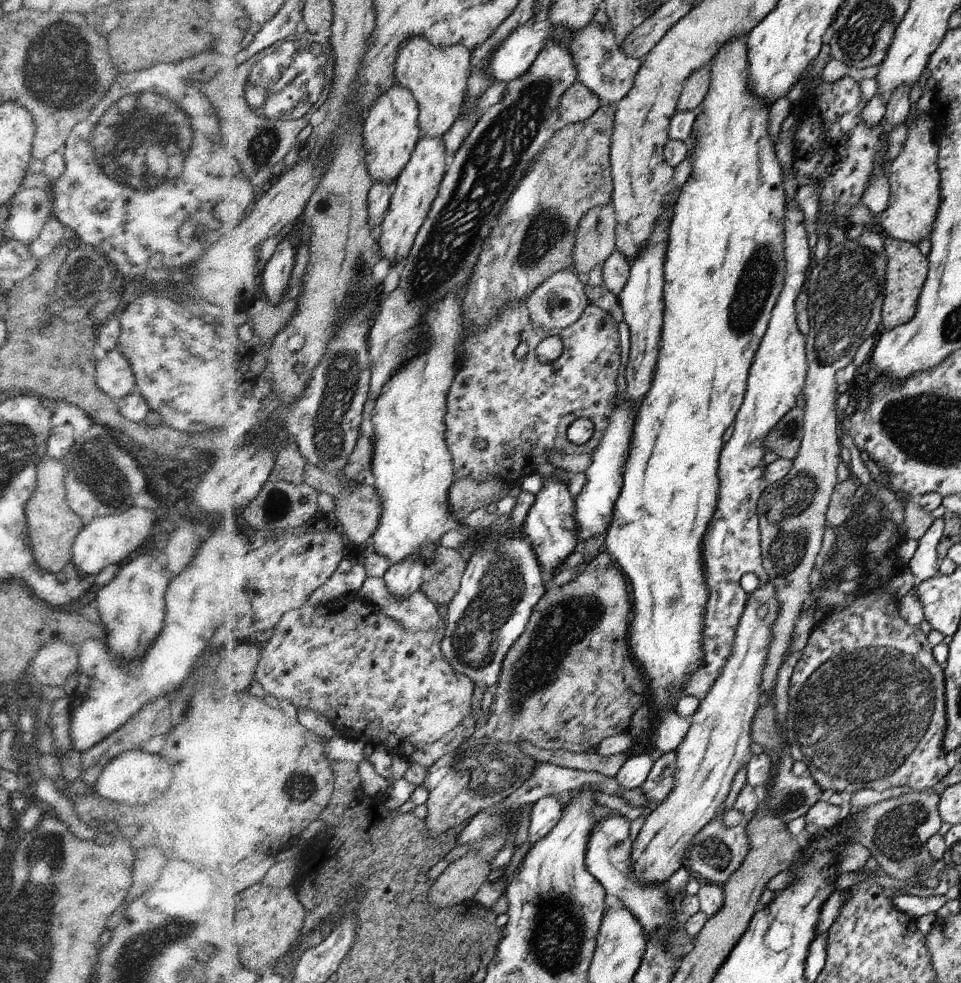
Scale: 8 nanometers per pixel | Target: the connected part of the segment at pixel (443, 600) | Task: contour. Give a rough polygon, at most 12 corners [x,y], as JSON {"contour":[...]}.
{"contour":[[440,545],[423,590],[438,606],[460,590],[469,562]]}

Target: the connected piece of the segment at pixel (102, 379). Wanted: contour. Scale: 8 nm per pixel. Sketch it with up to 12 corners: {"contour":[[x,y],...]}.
{"contour":[[116,349],[97,361],[98,388],[113,403],[136,384],[130,362]]}

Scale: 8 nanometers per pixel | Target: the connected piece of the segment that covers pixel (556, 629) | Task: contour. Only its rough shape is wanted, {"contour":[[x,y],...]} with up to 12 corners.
{"contour":[[606,551],[546,589],[485,736],[594,752],[652,700]]}

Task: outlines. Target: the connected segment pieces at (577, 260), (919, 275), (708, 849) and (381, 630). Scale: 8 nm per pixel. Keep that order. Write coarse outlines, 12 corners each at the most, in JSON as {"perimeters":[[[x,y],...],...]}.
{"perimeters":[[[612,203],[588,211],[572,271],[583,282],[616,249]],[[887,238],[883,325],[915,318],[928,275],[916,244]],[[736,796],[692,840],[685,866],[725,885],[750,852],[745,824],[726,828]],[[283,616],[257,687],[434,766],[472,738],[445,630]]]}

